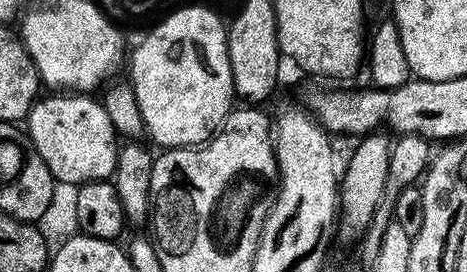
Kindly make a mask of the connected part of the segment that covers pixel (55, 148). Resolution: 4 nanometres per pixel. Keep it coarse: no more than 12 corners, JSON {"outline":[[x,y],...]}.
{"outline":[[41,97],[26,119],[57,183],[116,170],[118,135],[103,101]]}

